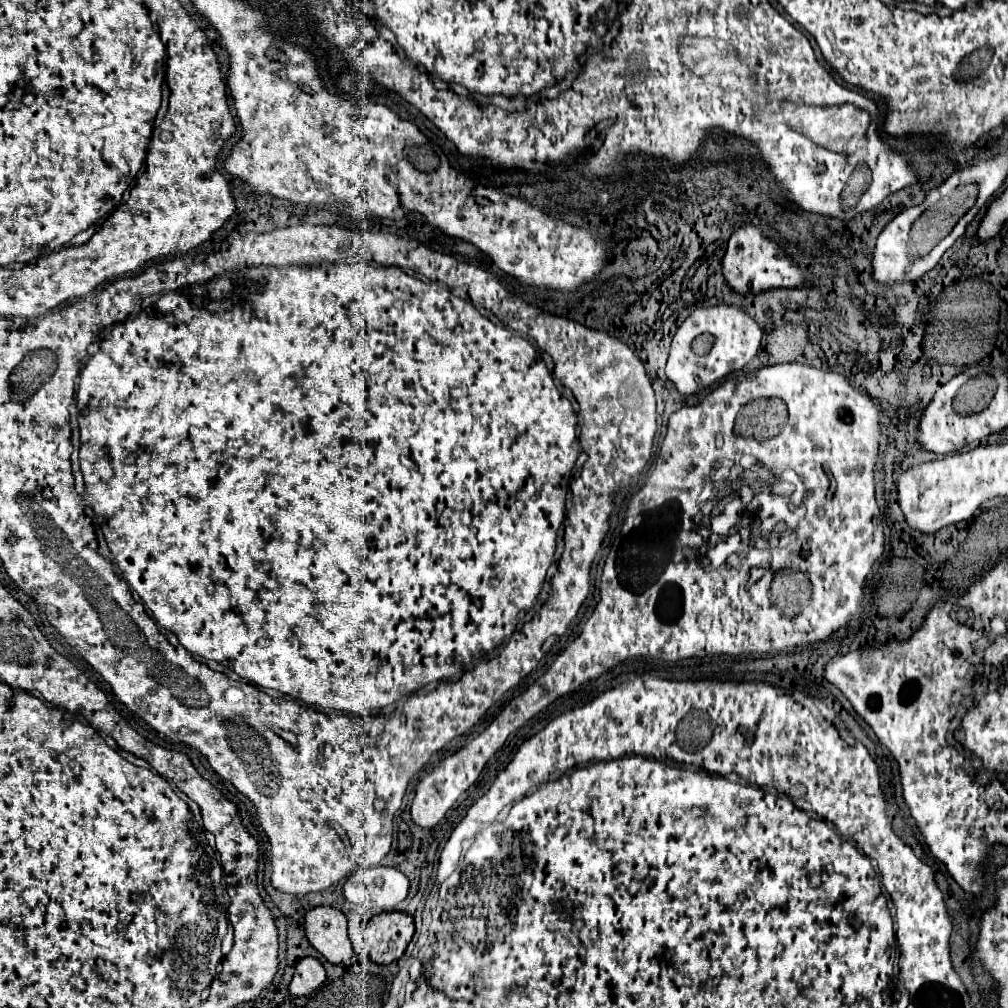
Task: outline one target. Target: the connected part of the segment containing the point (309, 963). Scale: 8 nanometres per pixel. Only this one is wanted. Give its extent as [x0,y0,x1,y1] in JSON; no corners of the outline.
[290,957,326,997]

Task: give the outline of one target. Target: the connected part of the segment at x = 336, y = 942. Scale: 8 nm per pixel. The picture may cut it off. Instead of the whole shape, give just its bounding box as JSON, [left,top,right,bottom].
[304,907,352,963]

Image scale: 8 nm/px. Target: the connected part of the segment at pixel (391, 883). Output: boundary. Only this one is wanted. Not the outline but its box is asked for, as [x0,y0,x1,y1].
[344,867,410,911]

